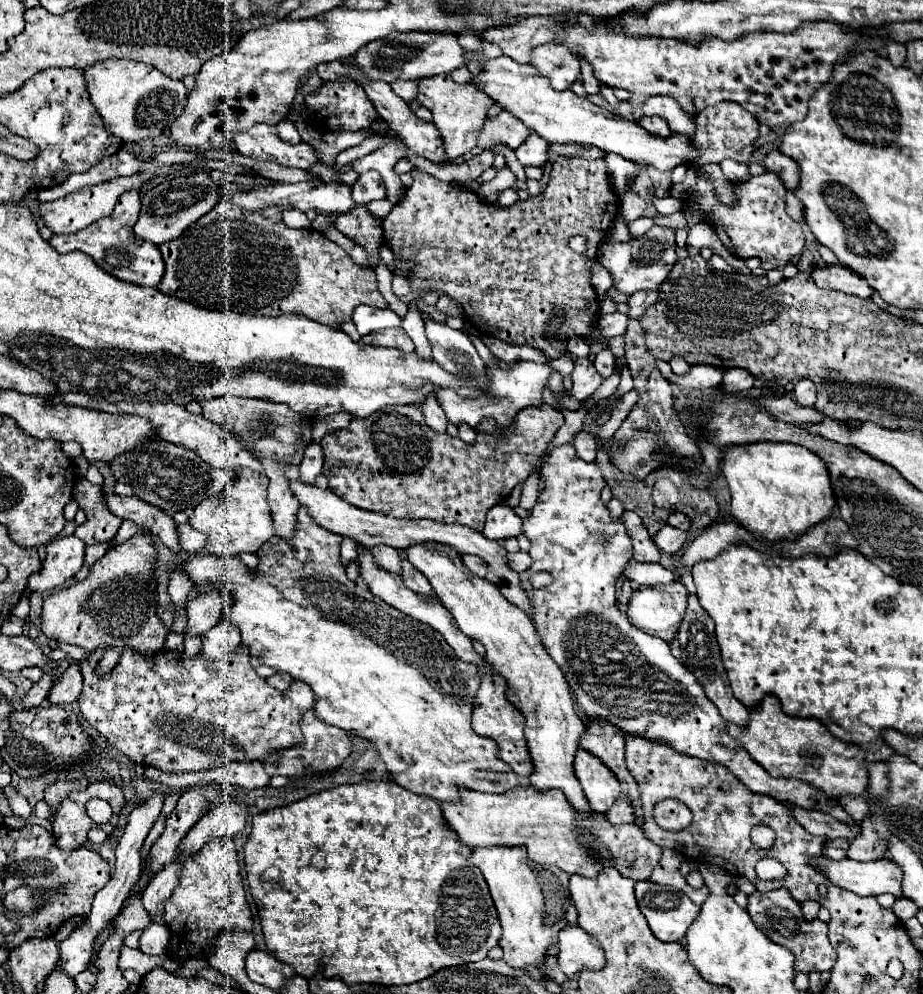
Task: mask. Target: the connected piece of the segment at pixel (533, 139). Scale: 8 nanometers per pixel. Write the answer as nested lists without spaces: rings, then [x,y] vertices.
[[[530,134],[530,138],[526,138],[526,142],[522,142],[514,152],[520,164],[540,164],[542,166],[548,158],[548,142],[536,134]]]

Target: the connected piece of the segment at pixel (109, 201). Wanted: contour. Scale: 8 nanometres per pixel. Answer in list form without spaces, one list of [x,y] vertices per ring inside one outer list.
[[[142,172],[142,174],[132,174],[132,176],[120,176],[120,178],[114,178],[114,180],[108,180],[108,182],[100,182],[96,186],[86,186],[86,188],[80,188],[78,192],[72,192],[72,194],[66,194],[64,198],[60,200],[54,200],[54,202],[46,202],[46,204],[40,204],[38,206],[38,212],[44,220],[44,224],[54,232],[54,234],[76,234],[80,232],[82,228],[90,226],[92,222],[108,216],[110,212],[114,212],[114,204],[116,204],[116,198],[130,190],[130,188],[140,188],[146,180],[150,180],[152,174],[150,172]]]

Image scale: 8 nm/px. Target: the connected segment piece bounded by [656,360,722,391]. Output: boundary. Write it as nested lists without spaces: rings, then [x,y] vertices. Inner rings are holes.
[[[658,360],[658,370],[666,376],[666,378],[676,384],[678,388],[685,391],[691,390],[706,390],[706,388],[716,388],[722,380],[722,374],[718,368],[714,366],[692,366],[686,374],[677,376],[671,370],[668,362],[662,362]]]

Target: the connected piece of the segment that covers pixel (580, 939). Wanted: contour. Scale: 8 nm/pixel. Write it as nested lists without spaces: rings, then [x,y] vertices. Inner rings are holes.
[[[566,926],[560,932],[560,940],[558,940],[558,964],[560,970],[572,978],[582,970],[600,970],[606,960],[604,960],[604,952],[602,946],[598,944],[598,940],[594,940],[594,936],[586,934],[580,926],[572,928]]]

